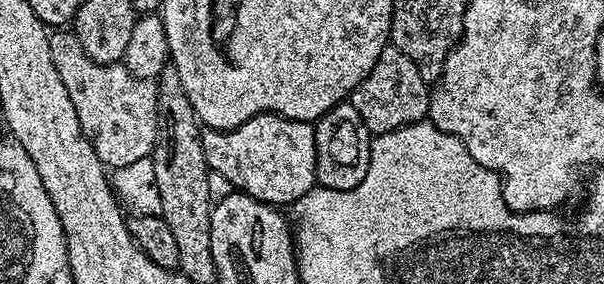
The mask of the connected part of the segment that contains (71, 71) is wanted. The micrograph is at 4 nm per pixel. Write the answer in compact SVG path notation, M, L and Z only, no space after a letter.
M53 29L48 39L54 68L58 68L58 76L66 92L70 92L74 112L78 112L78 124L82 124L82 132L90 140L94 152L98 152L98 160L102 160L105 167L115 168L148 158L156 147L160 131L156 82L134 76L122 64L98 64L90 60L86 48L78 44L75 29Z

